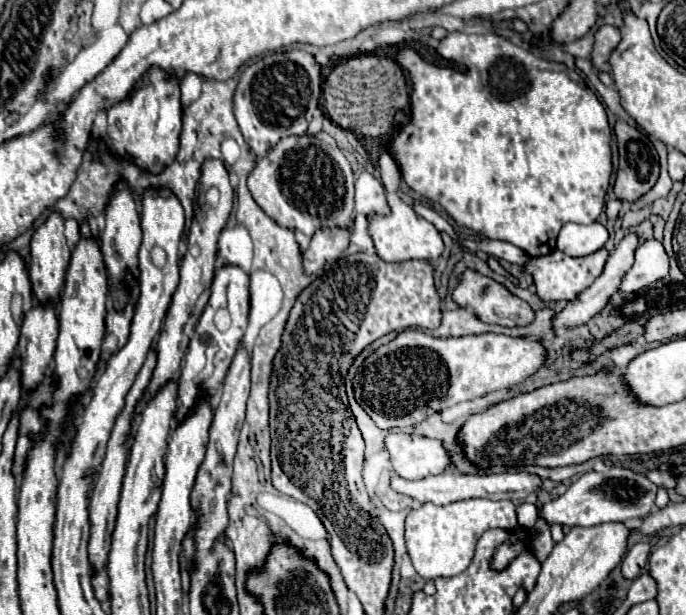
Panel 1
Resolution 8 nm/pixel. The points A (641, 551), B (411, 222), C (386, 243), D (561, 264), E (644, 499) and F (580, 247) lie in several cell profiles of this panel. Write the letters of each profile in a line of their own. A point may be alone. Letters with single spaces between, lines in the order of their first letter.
A
B C
D
E
F

